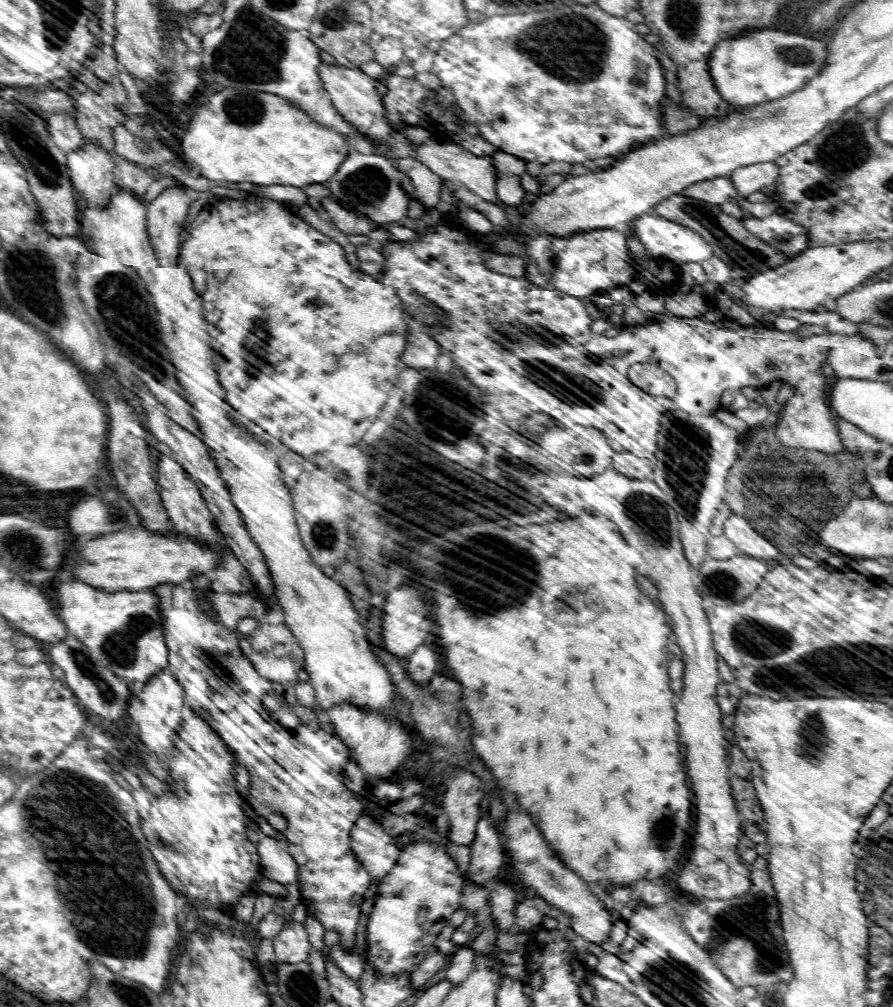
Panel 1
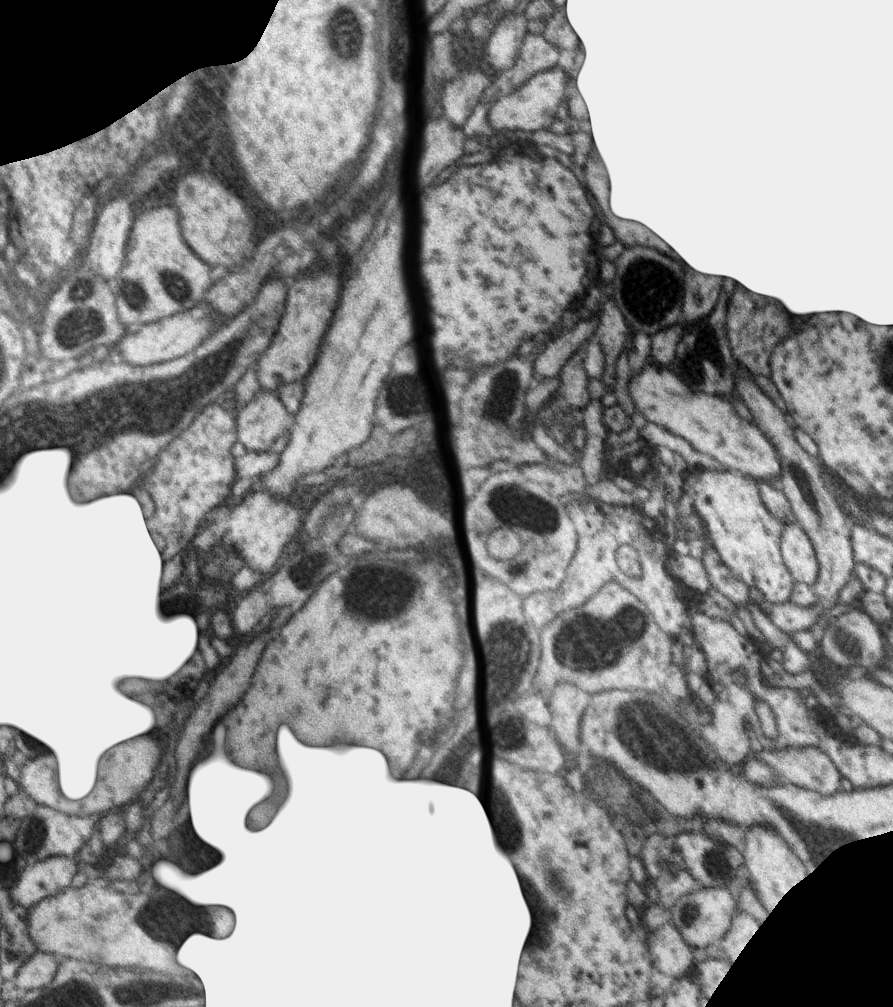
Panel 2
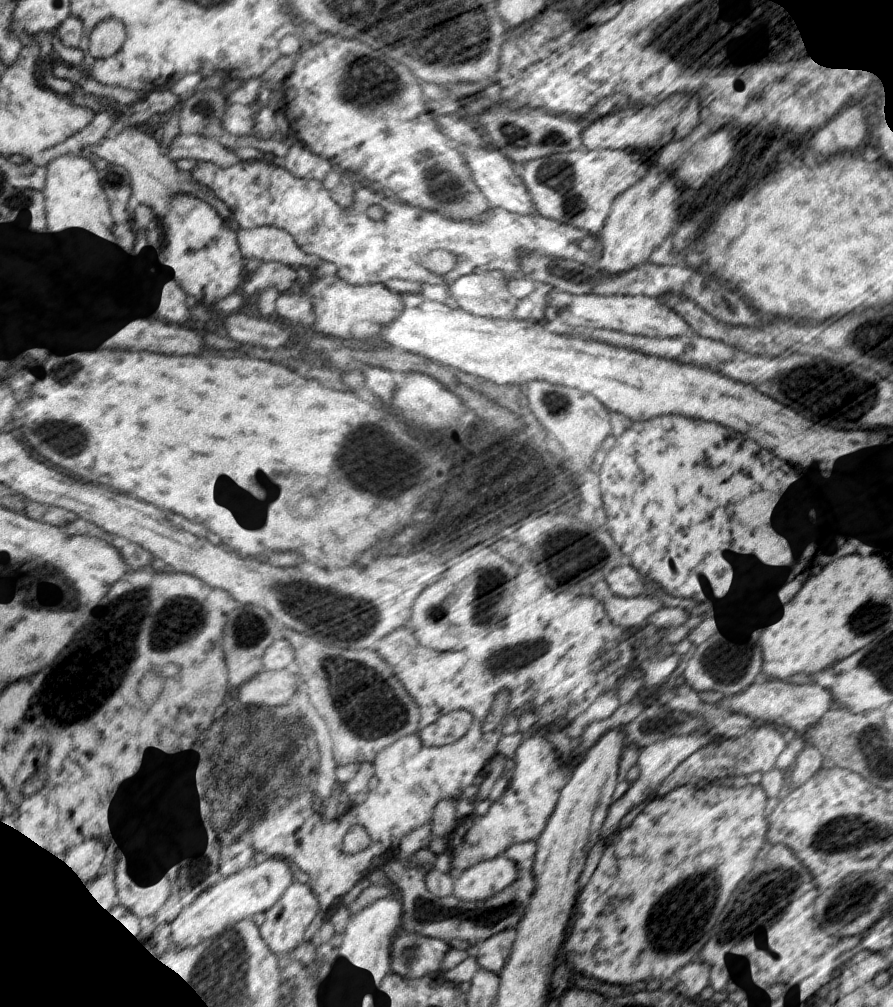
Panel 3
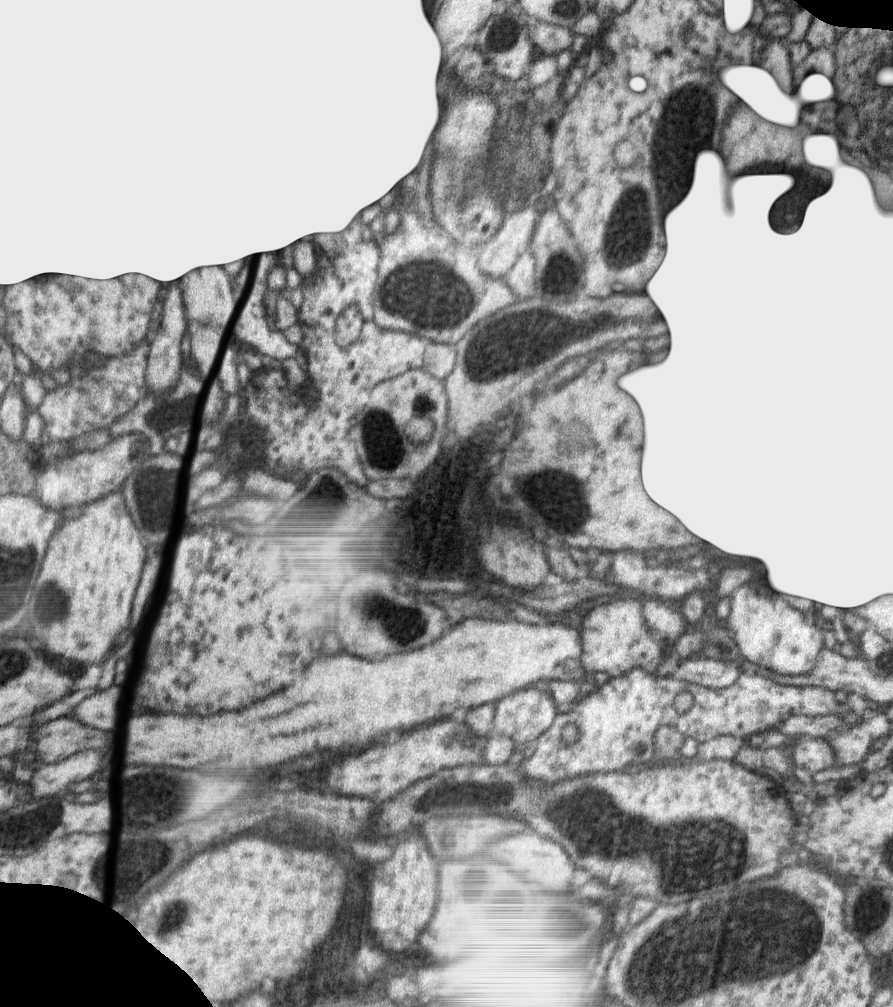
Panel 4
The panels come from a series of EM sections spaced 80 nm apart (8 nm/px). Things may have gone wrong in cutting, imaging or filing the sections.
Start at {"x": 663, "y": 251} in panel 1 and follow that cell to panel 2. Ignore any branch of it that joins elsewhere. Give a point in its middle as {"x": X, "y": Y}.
{"x": 797, "y": 554}

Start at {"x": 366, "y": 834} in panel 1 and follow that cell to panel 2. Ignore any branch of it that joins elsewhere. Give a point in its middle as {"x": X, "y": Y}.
{"x": 170, "y": 573}

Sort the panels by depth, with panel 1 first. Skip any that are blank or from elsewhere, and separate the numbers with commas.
1, 3, 4, 2

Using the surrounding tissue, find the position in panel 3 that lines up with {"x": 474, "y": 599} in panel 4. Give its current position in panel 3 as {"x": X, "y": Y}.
{"x": 491, "y": 401}

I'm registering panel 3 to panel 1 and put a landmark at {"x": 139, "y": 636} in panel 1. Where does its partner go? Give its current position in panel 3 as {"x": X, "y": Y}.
{"x": 558, "y": 202}

